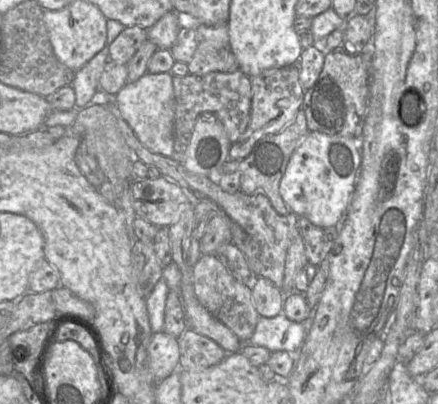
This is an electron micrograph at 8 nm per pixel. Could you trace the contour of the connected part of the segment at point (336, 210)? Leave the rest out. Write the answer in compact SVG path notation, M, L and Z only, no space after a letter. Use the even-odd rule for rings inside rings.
M310 131L292 153L280 180L279 192L290 211L320 227L339 225L354 194L361 153L358 140Z

